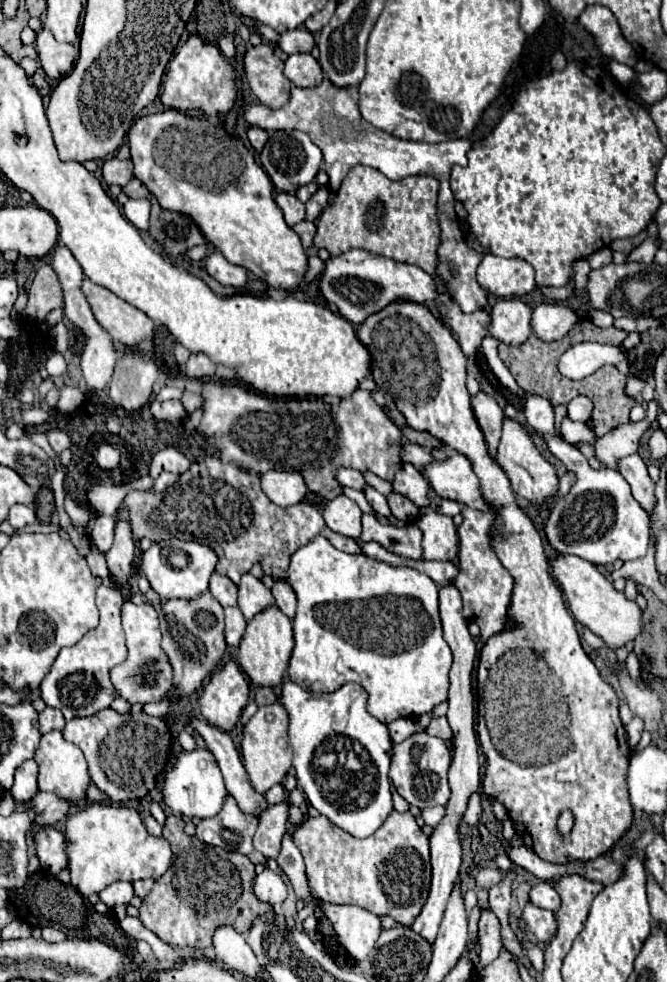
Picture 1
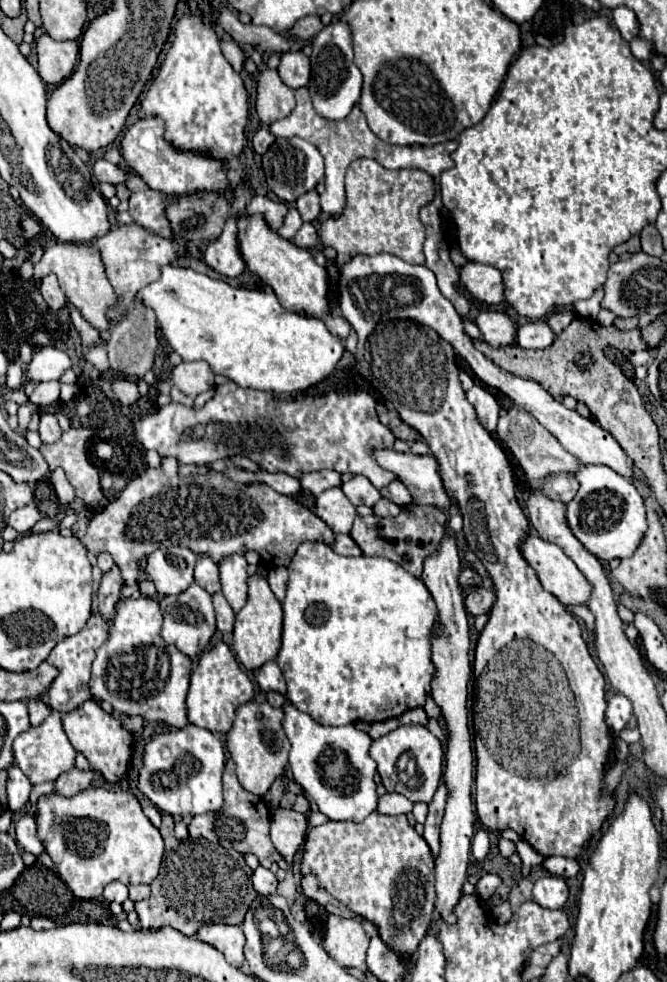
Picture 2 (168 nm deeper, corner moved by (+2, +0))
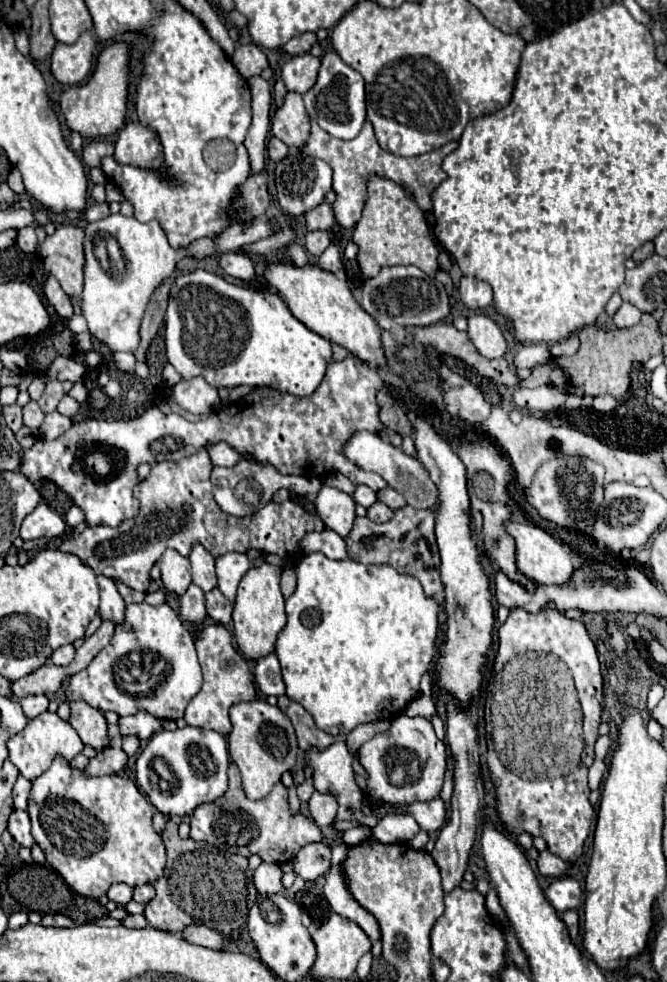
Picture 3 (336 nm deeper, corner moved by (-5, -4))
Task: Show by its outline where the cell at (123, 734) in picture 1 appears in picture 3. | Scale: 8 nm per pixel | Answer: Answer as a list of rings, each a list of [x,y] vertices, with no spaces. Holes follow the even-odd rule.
[[[72,701],[70,709],[72,715],[68,721],[84,745],[94,747],[96,751],[102,751],[102,747],[110,747],[108,723],[102,711],[94,711],[94,707],[90,707],[86,701]]]

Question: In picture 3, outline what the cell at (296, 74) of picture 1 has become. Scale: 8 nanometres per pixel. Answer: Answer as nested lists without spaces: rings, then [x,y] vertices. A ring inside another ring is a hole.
[[[310,53],[290,57],[282,67],[282,79],[286,83],[286,89],[294,93],[306,93],[316,83],[318,67],[320,59]]]

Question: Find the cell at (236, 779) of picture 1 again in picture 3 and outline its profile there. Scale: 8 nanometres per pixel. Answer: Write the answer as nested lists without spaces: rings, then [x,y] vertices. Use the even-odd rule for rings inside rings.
[[[130,603],[126,605],[126,619],[122,627],[114,631],[110,643],[92,659],[92,663],[80,673],[72,675],[68,681],[70,689],[78,693],[88,705],[98,711],[116,711],[122,715],[134,715],[134,711],[146,711],[156,719],[180,719],[184,715],[190,699],[200,691],[202,673],[198,667],[198,657],[194,651],[194,637],[188,631],[174,609],[166,603],[154,607],[148,603]]]

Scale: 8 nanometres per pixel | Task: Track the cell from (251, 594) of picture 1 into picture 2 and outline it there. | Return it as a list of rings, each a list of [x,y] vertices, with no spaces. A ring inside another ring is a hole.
[[[229,555],[219,563],[221,593],[233,611],[239,611],[247,601],[247,561],[243,555]]]

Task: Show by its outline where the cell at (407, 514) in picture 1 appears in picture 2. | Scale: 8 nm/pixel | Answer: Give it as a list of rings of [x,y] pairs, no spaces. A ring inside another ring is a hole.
[[[379,499],[373,505],[373,513],[377,517],[395,517],[395,515],[399,515],[399,511],[401,511],[401,507],[395,505],[395,503],[391,503],[391,501],[387,501],[387,499]]]

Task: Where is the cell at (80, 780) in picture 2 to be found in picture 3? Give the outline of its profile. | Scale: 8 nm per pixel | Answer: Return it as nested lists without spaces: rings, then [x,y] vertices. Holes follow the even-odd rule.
[[[106,747],[94,759],[90,759],[88,767],[84,769],[84,775],[90,775],[90,777],[114,775],[126,765],[126,761],[128,761],[128,757],[120,747]]]

